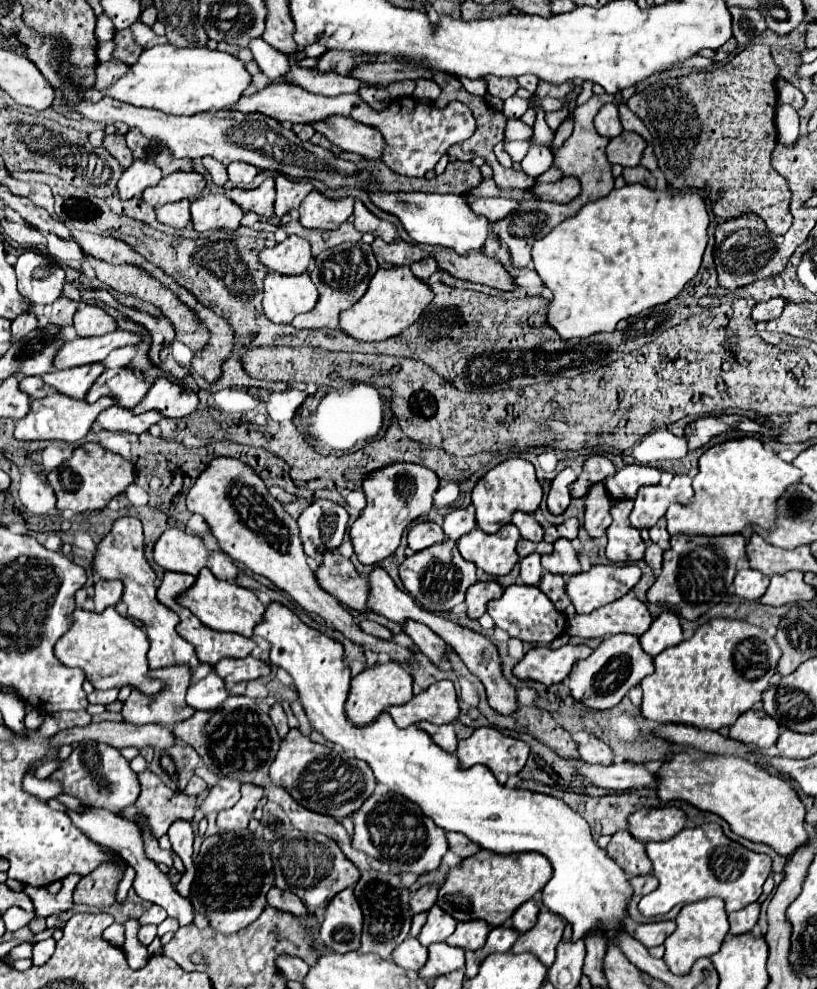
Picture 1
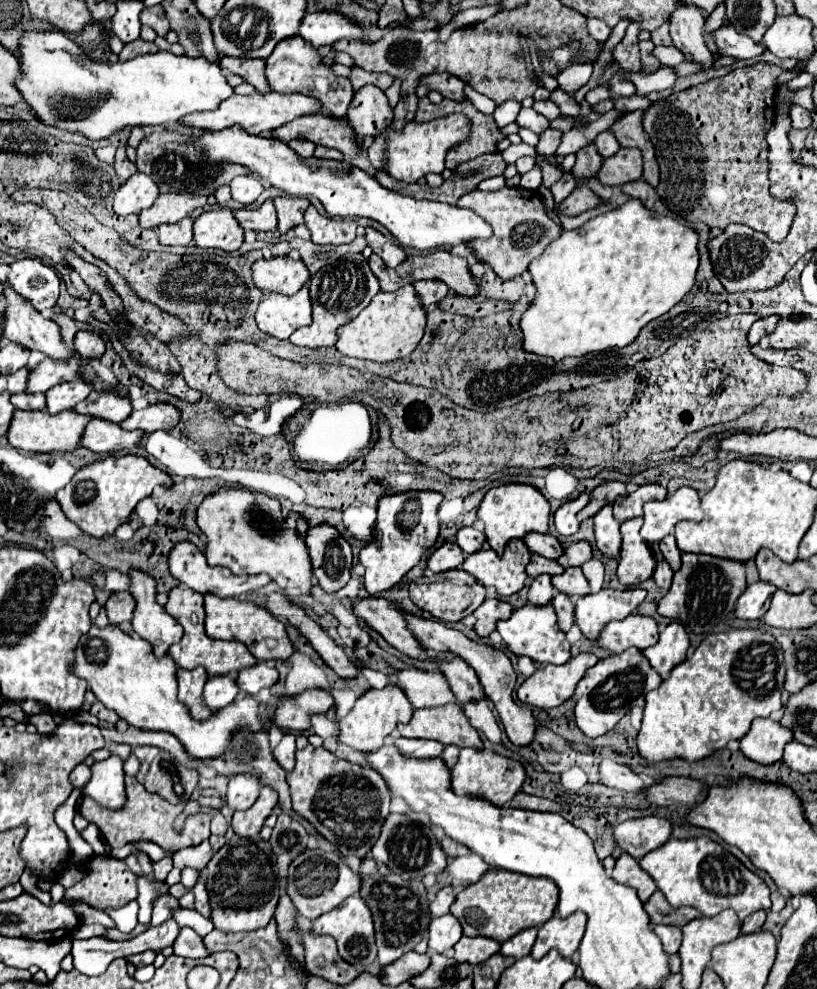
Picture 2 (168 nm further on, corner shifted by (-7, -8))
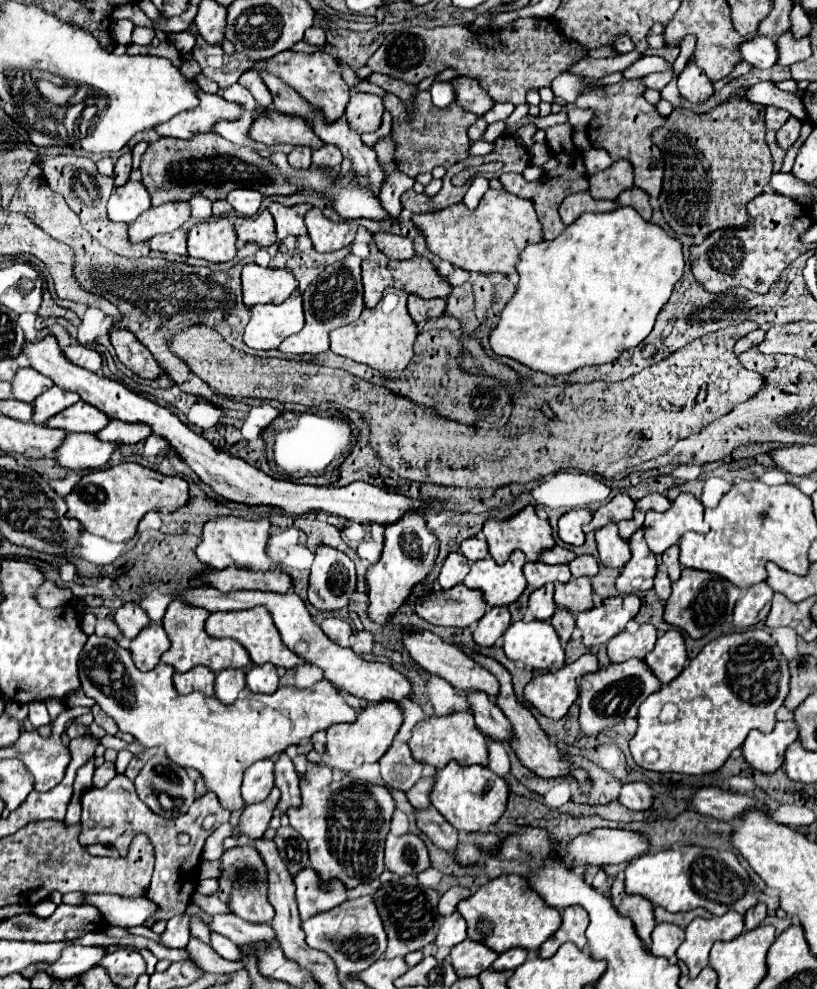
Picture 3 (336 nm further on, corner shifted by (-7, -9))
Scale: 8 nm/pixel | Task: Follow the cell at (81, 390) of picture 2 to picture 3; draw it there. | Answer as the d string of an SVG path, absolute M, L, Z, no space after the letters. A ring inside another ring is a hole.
M52 386L40 398L36 398L32 420L34 422L48 422L54 414L62 412L64 408L72 406L78 400L80 400L80 396L76 392L68 392L68 390L62 390L58 386Z

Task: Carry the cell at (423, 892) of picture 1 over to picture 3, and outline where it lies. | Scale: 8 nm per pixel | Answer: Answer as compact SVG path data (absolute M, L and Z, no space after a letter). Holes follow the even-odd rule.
M454 886L454 888L446 890L446 892L442 894L442 898L440 898L440 904L438 904L438 912L440 912L440 916L448 916L448 914L452 914L452 912L456 910L456 904L458 904L460 900L468 898L468 896L470 896L470 890L464 888L464 886Z

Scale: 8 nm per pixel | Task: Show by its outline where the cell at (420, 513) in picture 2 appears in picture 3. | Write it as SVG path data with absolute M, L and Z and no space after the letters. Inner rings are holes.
M402 516L398 522L386 524L384 526L382 556L376 564L372 564L368 568L368 574L366 574L368 598L370 598L368 616L374 622L384 624L384 620L390 614L394 614L400 608L400 604L408 598L410 590L426 578L436 556L438 556L438 538L426 526L424 518L422 520L408 520L406 516Z

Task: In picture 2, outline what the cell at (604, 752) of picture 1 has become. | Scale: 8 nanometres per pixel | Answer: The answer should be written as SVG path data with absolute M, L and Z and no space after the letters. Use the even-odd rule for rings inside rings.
M604 759L600 765L600 783L624 793L640 793L646 789L644 781L636 773L632 773L630 767L618 765L610 759Z

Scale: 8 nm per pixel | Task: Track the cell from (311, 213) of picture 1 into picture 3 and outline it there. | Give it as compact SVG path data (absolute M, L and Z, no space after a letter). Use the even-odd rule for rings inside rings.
M312 208L304 216L308 234L318 252L334 252L344 246L350 246L356 236L356 222L332 222L320 208Z

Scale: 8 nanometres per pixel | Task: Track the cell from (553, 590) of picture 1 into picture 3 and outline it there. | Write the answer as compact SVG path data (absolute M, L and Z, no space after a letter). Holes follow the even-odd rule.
M558 608L556 612L554 612L554 616L550 618L550 624L554 626L554 630L558 632L558 636L562 638L562 640L570 640L570 636L572 636L572 630L574 630L574 614L572 612L568 612L568 610L564 610L564 608Z

